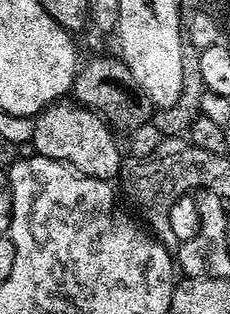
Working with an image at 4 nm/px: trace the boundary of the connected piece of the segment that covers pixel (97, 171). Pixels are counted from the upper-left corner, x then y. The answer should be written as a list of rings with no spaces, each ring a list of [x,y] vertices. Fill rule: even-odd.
[[[57,102],[49,104],[35,117],[33,136],[30,144],[39,155],[51,160],[61,160],[69,168],[76,169],[83,176],[93,176],[109,182],[119,177],[122,167],[122,155],[116,145],[113,129],[104,117],[89,108],[75,102]],[[69,103],[69,104],[68,104]]]

